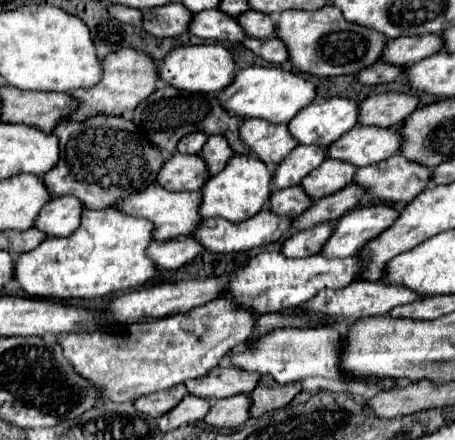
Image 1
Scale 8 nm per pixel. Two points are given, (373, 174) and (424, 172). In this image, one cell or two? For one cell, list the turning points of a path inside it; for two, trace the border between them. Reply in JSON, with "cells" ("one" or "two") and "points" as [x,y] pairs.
{"cells":"one","points":[[406,172]]}

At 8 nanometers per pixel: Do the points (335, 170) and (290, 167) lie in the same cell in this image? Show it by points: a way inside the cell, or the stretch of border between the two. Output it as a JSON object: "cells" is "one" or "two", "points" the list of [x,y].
{"cells":"two","points":[[300,184],[304,177],[308,176],[308,173],[311,173],[316,167],[323,164],[325,160]]}

